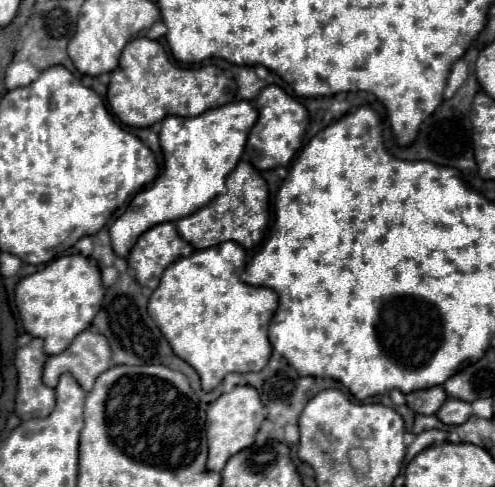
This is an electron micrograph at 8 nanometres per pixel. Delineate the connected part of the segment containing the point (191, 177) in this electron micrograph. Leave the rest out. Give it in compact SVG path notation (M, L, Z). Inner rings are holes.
M249 100L227 102L223 106L209 108L199 116L167 116L161 122L159 132L165 170L149 188L137 192L127 210L111 224L109 234L115 254L127 258L141 232L149 230L153 224L175 222L181 216L189 216L189 212L197 212L197 208L209 204L213 196L225 192L225 176L229 176L237 166L249 128L253 128L257 116L259 112Z

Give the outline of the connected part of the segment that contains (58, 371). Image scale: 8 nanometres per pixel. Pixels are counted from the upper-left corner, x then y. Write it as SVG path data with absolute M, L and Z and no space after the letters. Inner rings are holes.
M83 330L65 352L47 358L47 364L43 370L43 382L55 388L59 382L59 376L65 372L71 372L81 384L81 388L89 392L97 376L109 370L111 366L113 366L111 348L105 336L101 336L95 330Z

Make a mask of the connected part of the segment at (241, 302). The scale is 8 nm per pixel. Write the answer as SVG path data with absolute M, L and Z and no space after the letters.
M237 242L219 244L219 248L195 250L191 256L173 262L161 276L161 284L151 294L147 310L161 334L169 340L173 352L191 364L199 376L203 390L213 390L231 372L259 372L273 352L267 338L269 322L277 310L277 294L271 288L247 286L239 280L245 268L245 250Z

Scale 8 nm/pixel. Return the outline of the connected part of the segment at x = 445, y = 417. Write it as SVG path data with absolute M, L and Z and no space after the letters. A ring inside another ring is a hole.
M449 398L437 412L437 418L449 426L459 426L471 418L471 404L465 400Z

